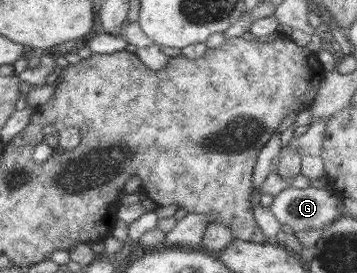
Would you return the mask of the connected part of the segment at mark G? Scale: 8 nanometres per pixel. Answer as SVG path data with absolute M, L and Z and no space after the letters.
M289 186L274 196L268 208L281 225L288 225L295 235L308 229L326 228L341 217L337 200L331 187Z

